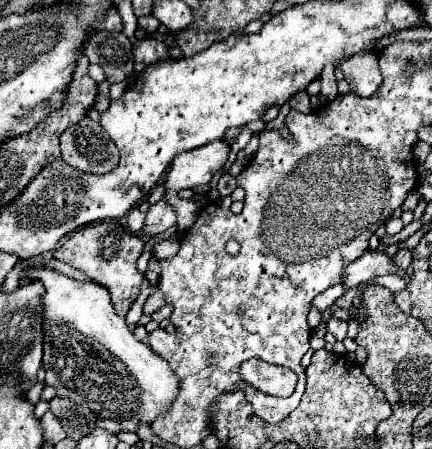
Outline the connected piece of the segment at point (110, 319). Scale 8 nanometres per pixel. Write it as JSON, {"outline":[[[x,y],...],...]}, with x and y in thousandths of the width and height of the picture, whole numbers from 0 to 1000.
{"outline":[[[104,586],[63,590],[63,595],[58,595],[58,617],[63,617],[67,626],[90,626],[90,630],[100,630],[100,639],[104,639],[104,653],[100,653],[100,661],[95,661],[95,679],[100,679],[100,737],[104,737],[104,746],[100,746],[100,813],[104,813],[104,826],[109,826],[104,853],[109,853],[109,857],[123,857],[123,862],[132,866],[132,880],[137,880],[137,884],[155,884],[155,889],[164,889],[164,893],[174,893],[174,898],[183,898],[183,902],[197,902],[201,911],[211,911],[215,920],[225,920],[225,924],[238,929],[238,933],[262,933],[262,938],[280,942],[280,955],[285,955],[285,960],[313,960],[322,942],[326,942],[326,947],[345,947],[368,920],[387,915],[391,898],[410,884],[410,853],[414,853],[414,849],[405,844],[405,835],[400,835],[400,826],[391,822],[391,813],[382,808],[382,800],[373,800],[373,795],[359,791],[336,764],[326,764],[326,759],[313,755],[313,746],[303,742],[303,733],[299,733],[299,724],[289,719],[289,710],[266,697],[266,688],[262,688],[262,679],[257,679],[257,666],[252,666],[252,648],[248,648],[243,639],[234,639],[229,630],[215,630],[215,626],[178,626],[178,621],[169,621],[169,617],[155,617],[155,612],[146,612],[146,608],[127,604],[127,599],[118,599],[118,595],[104,590]]]}

